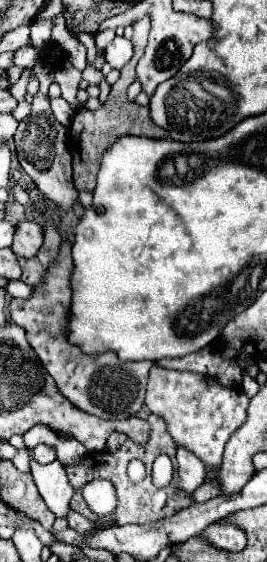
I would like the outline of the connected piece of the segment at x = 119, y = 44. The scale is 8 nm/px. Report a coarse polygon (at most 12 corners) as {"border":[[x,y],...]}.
{"border":[[116,37],[106,47],[106,61],[122,69],[132,57],[132,43]]}

